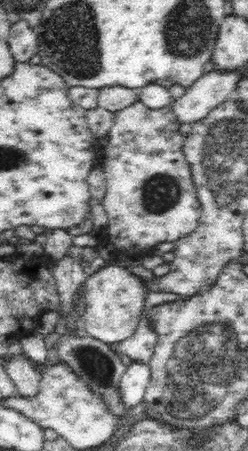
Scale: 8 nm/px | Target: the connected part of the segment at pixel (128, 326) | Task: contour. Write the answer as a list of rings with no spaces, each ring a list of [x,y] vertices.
[[[107,264],[97,272],[91,273],[83,287],[86,306],[82,328],[90,337],[112,345],[124,341],[136,332],[146,313],[145,299],[149,292],[142,279],[133,275],[127,268]]]

